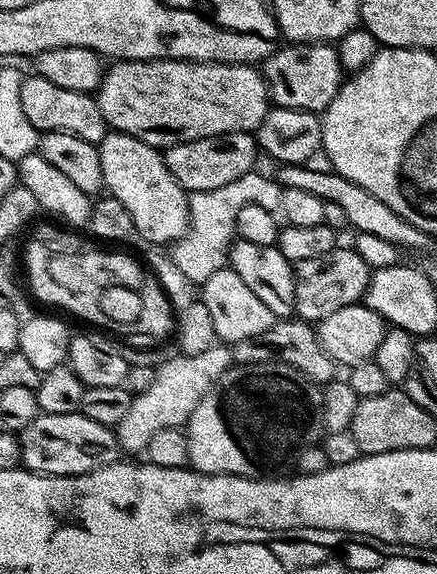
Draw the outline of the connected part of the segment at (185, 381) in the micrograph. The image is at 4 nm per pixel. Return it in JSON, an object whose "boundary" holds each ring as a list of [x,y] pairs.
{"boundary":[[[216,343],[212,349],[201,355],[182,355],[157,368],[153,387],[149,387],[149,391],[144,393],[134,394],[125,419],[121,419],[121,423],[114,426],[120,450],[124,454],[146,454],[149,439],[153,439],[157,431],[186,426],[197,403],[205,399],[205,395],[215,386],[217,379],[221,379],[221,375],[225,375],[225,371],[232,368],[232,365],[230,348],[226,344]]]}

